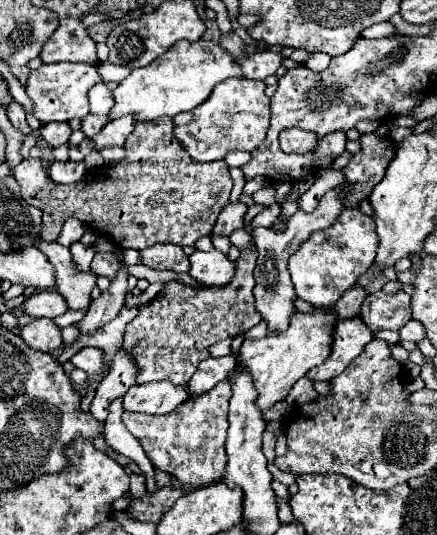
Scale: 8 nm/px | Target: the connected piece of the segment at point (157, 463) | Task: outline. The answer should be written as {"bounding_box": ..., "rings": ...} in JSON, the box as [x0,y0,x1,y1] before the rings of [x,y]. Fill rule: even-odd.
{"bounding_box":[123,381,231,489],"rings":[[[229,381],[217,383],[211,391],[195,395],[167,415],[123,413],[129,433],[141,443],[155,469],[175,477],[181,485],[197,489],[223,479],[225,473],[225,439],[227,439],[227,405],[231,399]]]}

